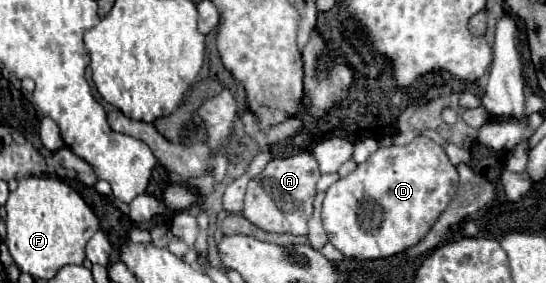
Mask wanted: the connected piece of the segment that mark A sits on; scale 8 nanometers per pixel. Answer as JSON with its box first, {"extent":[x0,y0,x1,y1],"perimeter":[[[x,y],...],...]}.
{"extent":[242,150,320,236],"perimeter":[[[300,150],[288,158],[272,158],[258,176],[250,178],[242,216],[266,232],[306,236],[308,220],[314,210],[312,202],[316,196],[318,178],[320,178],[320,168],[318,160],[314,158],[314,152]]]}

